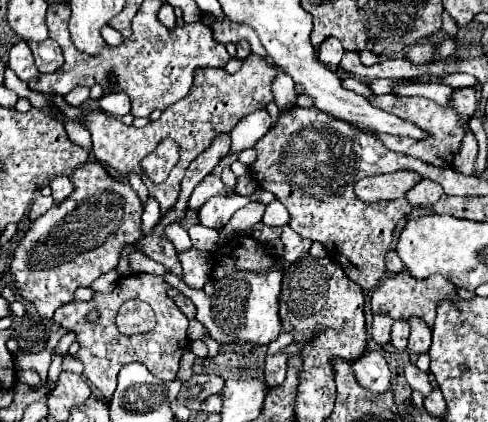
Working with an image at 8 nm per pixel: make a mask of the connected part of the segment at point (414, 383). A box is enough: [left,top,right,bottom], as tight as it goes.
[405,364,433,398]

